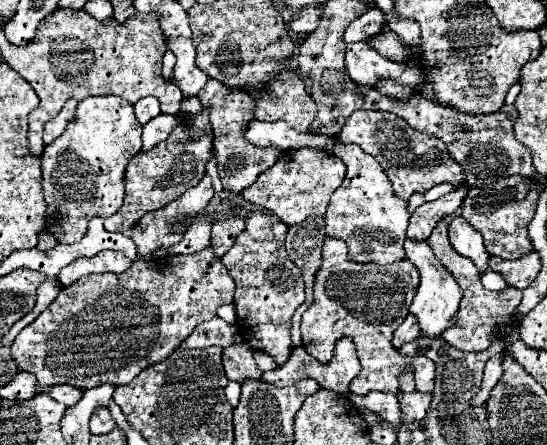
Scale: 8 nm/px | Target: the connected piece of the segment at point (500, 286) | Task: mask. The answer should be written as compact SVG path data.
M489 270L489 272L483 272L481 274L481 280L483 280L483 286L487 288L487 290L505 290L509 284L505 282L505 278L499 274L499 272L493 272L493 270Z

